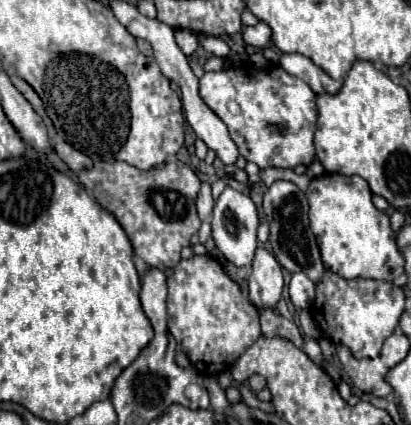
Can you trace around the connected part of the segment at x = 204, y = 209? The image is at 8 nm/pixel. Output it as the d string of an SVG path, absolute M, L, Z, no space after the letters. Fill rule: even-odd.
M202 182L202 188L200 188L200 194L196 198L196 206L198 206L198 216L200 220L206 220L214 208L214 200L212 200L212 194L210 194L210 184L208 182Z

